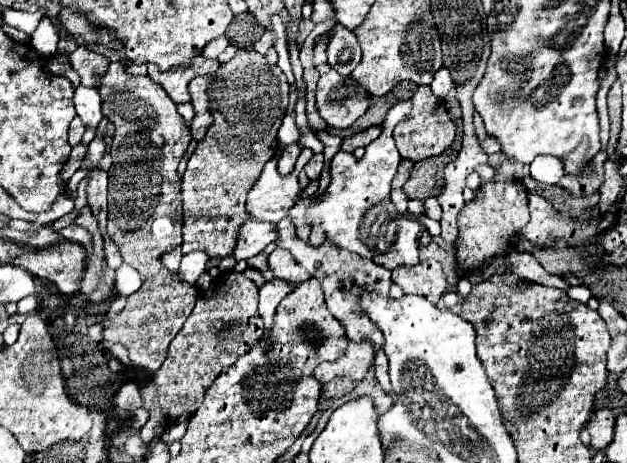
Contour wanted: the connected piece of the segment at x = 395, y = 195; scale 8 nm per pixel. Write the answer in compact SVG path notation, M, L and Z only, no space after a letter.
M393 190L393 192L391 192L391 200L393 200L395 208L397 208L401 214L407 212L407 202L409 202L409 198L407 198L407 194L405 194L403 190Z

